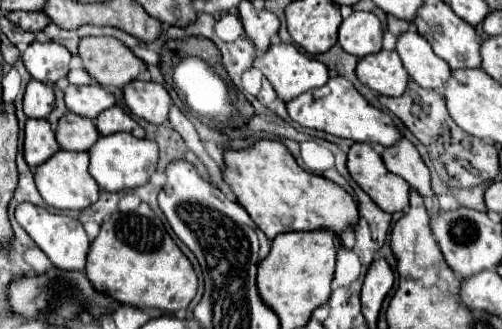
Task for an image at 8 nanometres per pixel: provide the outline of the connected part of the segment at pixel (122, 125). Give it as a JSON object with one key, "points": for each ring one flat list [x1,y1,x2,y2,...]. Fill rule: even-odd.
{"points":[[118,105,102,111,94,123,100,135,112,135,112,133,126,131,126,133,132,133,134,137,144,137,144,129,130,115,126,115]]}

